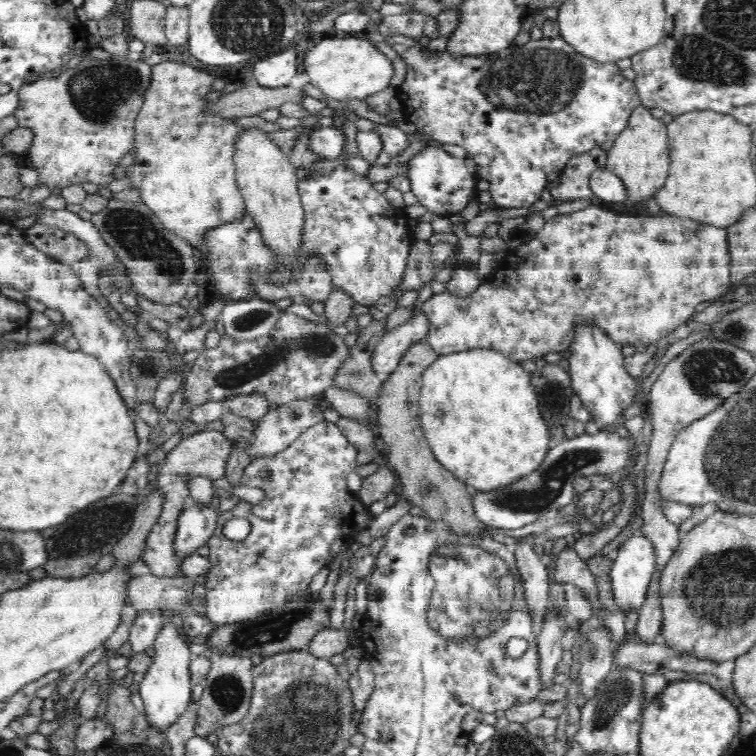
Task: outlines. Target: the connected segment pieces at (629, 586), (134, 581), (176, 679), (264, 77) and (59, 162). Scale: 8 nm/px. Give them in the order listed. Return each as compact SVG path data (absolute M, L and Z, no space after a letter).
M640 533L634 534L617 550L617 557L613 560L610 571L613 599L621 612L639 612L646 600L646 594L652 574L656 570L656 551L654 545Z
M142 558L133 562L128 571L132 576L130 586L128 586L129 603L137 612L170 609L184 613L185 609L188 608L188 604L190 604L188 597L192 598L192 595L189 596L189 594L192 591L194 592L192 577L188 577L185 574L178 574L172 576L172 578L157 577L150 572L149 565Z
M165 622L159 629L154 641L156 641L156 656L152 658L152 666L148 666L148 670L144 674L139 692L144 701L146 721L154 729L162 729L166 732L177 722L179 716L188 710L193 700L192 679L188 672L188 664L192 660L192 655L190 646L180 640L178 630L169 622Z
M290 48L268 56L266 60L254 64L253 83L268 88L288 86L292 77L298 74L296 66L296 52Z
M93 49L90 50L88 59L83 59L74 68L64 71L57 77L42 78L31 83L26 83L20 87L18 91L19 105L14 111L14 116L18 121L18 127L33 129L32 144L27 148L24 153L26 165L30 168L36 169L38 172L38 185L46 186L53 190L54 188L64 189L68 186L82 185L83 182L93 182L96 185L109 185L114 181L114 170L116 166L122 163L126 158L126 152L130 152L131 140L134 137L134 122L138 118L139 109L143 104L143 92L150 84L151 66L142 62L138 58L131 58L130 56L106 54L103 50Z

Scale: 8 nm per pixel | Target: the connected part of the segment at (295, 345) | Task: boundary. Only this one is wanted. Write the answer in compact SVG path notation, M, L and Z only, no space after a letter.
M284 312L274 330L262 338L238 341L229 336L222 336L219 344L213 349L201 350L187 373L185 396L192 405L246 394L261 394L275 405L290 404L294 400L320 395L330 387L337 370L350 351L352 348L344 343L343 332L330 330L326 323L310 322Z

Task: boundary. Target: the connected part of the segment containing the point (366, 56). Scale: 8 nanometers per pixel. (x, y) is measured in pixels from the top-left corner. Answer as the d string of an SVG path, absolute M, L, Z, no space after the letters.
M364 34L334 35L311 45L305 54L304 70L310 82L332 100L365 99L390 86L394 68L390 60L378 52Z

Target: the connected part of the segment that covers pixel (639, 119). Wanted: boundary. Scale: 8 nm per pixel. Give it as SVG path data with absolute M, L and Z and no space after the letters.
M637 106L630 115L626 128L614 140L607 151L606 167L623 182L623 187L630 192L632 202L650 200L665 186L669 179L669 157L667 125L655 118L650 109Z

